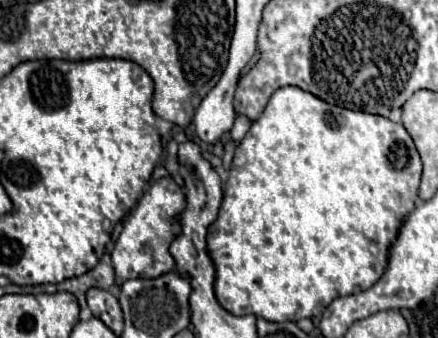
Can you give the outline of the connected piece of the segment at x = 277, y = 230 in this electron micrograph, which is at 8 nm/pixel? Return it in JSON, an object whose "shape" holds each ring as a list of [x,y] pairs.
{"shape":[[[285,86],[277,90],[271,96],[261,118],[251,124],[251,130],[235,150],[229,180],[225,184],[219,218],[209,228],[207,234],[207,248],[217,268],[215,296],[219,304],[237,316],[255,314],[269,322],[297,322],[301,318],[311,318],[311,320],[319,318],[325,306],[329,306],[329,302],[333,302],[335,298],[369,290],[383,276],[389,262],[389,248],[393,246],[407,216],[415,210],[419,182],[421,182],[421,158],[403,124],[395,124],[383,116],[375,116],[367,112],[353,112],[339,106],[331,108],[327,102],[313,98],[313,94],[305,90],[297,90],[295,86]]]}

